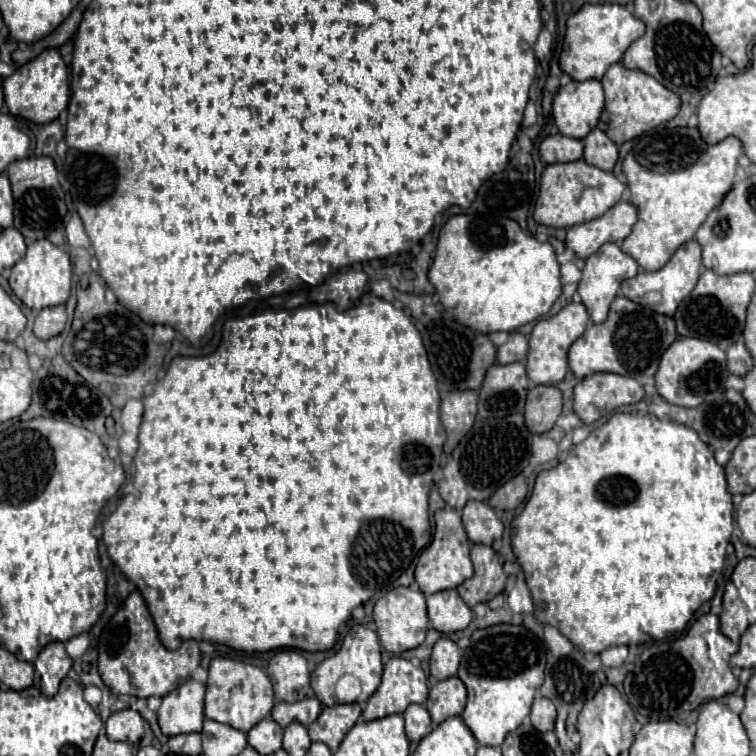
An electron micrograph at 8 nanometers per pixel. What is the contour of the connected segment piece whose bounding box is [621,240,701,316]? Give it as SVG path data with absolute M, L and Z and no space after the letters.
M689 240L679 250L671 256L671 260L657 272L639 272L631 280L625 280L621 284L621 294L653 312L673 316L679 302L695 288L695 280L699 280L699 270L701 270L701 248L697 240Z

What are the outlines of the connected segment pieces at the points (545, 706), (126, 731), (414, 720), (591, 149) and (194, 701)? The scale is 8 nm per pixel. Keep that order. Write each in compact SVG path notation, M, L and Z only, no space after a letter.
M537 696L533 700L533 706L531 706L531 724L537 732L545 734L549 730L555 728L555 706L551 704L549 698L543 698L543 696Z
M129 708L113 712L105 722L107 738L117 740L117 742L127 742L127 744L137 744L143 738L143 734L145 734L143 726L145 726L145 722L143 722L141 714L135 710L129 710Z
M411 704L405 710L403 718L405 718L405 734L413 742L419 742L423 736L427 736L433 730L431 718L429 718L429 712L425 710L425 706Z
M593 128L585 140L583 140L583 146L585 146L585 162L591 164L591 166L597 166L601 170L613 170L615 162L617 162L617 146L613 140L607 138L607 134L599 128Z
M189 678L163 698L157 712L159 728L165 736L201 732L205 684Z

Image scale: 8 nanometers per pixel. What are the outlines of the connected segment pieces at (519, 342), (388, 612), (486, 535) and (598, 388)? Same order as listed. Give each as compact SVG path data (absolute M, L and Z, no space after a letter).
M509 332L509 338L505 344L497 348L497 362L499 364L511 364L511 362L525 362L529 344L527 338L519 332Z
M399 586L399 588L389 590L385 596L381 596L375 602L373 622L377 626L379 642L387 652L401 654L405 650L417 648L425 640L425 634L427 634L427 628L429 628L427 604L425 604L423 592L419 592L417 588L409 588L409 586Z
M469 500L463 508L463 526L467 532L467 538L475 544L491 546L493 540L501 538L503 534L503 522L497 518L495 510L477 500Z
M599 372L583 378L575 386L573 410L585 424L593 424L619 406L637 404L643 396L643 386L635 378Z

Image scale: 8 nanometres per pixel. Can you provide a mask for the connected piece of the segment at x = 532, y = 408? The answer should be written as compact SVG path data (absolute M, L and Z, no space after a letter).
M533 386L527 394L525 424L533 434L545 434L555 426L561 414L563 398L555 386Z

